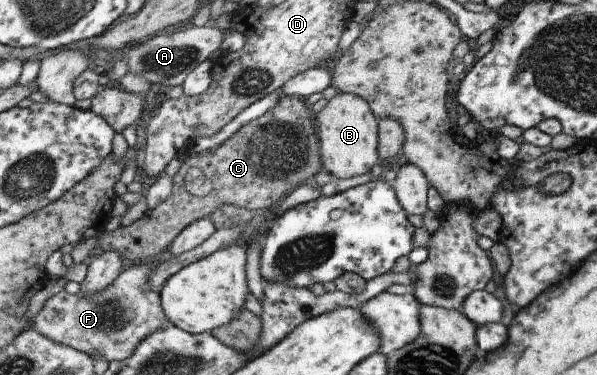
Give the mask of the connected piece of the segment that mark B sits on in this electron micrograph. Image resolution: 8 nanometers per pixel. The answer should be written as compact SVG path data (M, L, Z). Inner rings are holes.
M339 91L320 112L314 114L321 137L321 155L324 170L336 178L350 178L370 172L374 164L382 163L379 155L380 119L371 104L356 93Z

